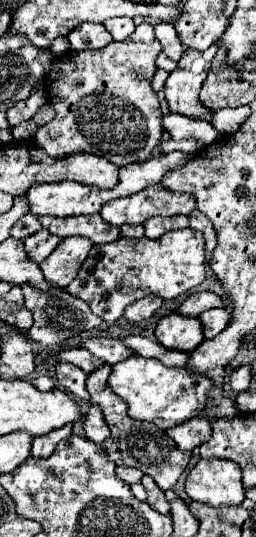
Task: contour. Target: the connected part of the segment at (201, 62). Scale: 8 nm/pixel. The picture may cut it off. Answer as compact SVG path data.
M212 44L206 52L188 50L188 54L180 58L178 68L170 74L164 86L170 112L178 112L194 120L212 122L212 110L198 100L198 92L202 88L202 82L206 80L216 50L218 46Z

